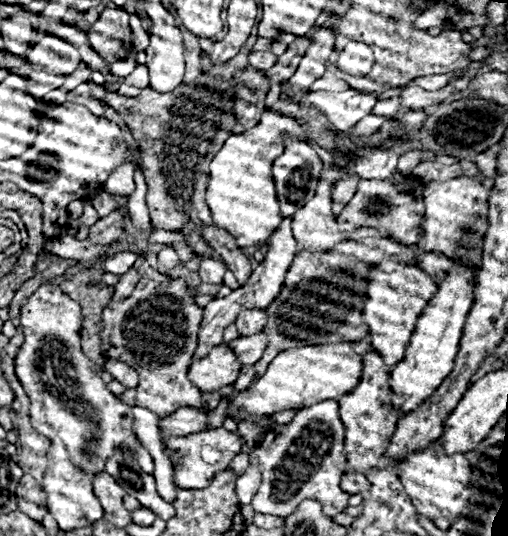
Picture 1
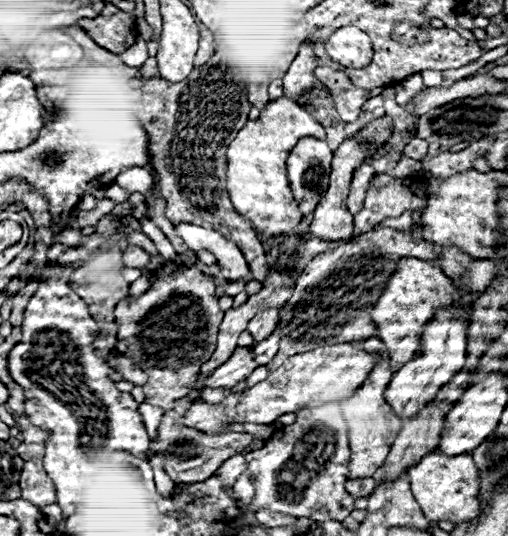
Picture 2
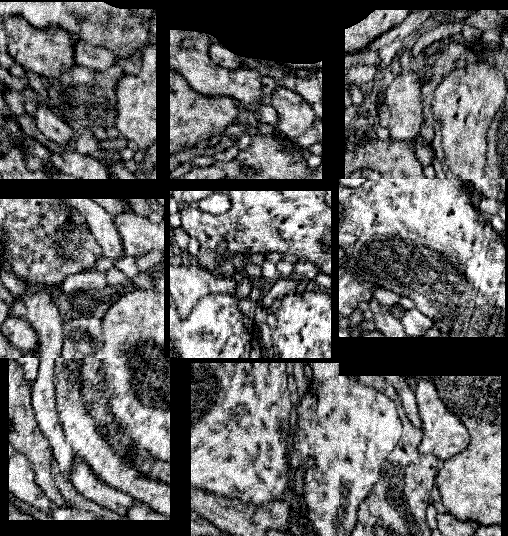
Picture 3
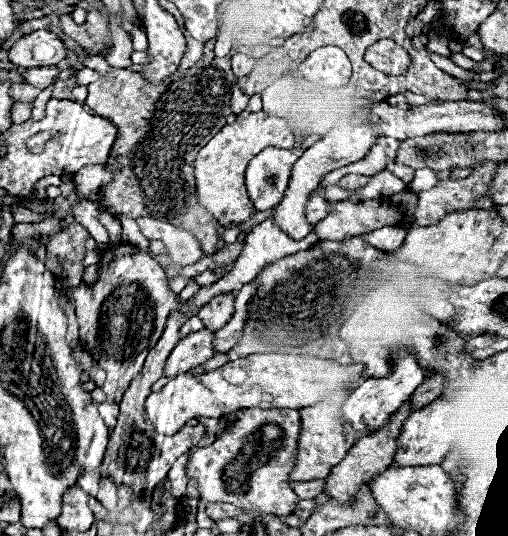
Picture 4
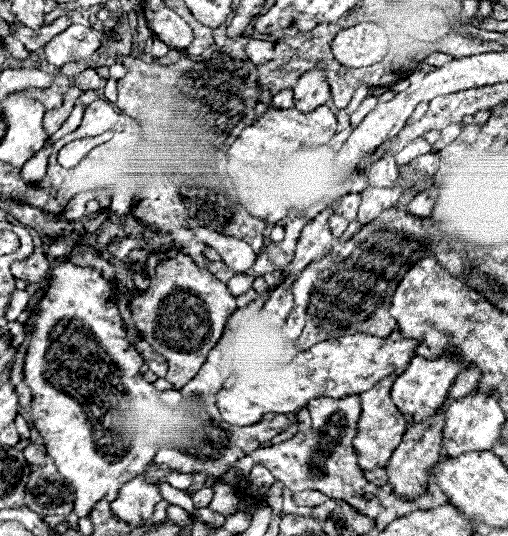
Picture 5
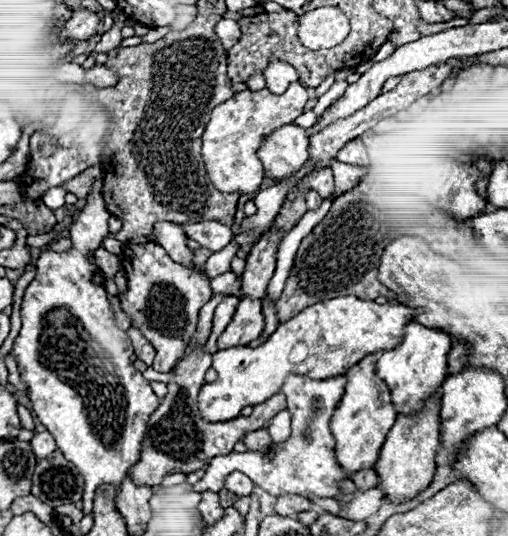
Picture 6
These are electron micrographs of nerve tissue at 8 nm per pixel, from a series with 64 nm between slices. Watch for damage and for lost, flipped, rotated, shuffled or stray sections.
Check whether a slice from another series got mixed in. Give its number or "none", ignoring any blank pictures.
3

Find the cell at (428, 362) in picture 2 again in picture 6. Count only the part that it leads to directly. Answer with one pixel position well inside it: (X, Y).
(414, 372)

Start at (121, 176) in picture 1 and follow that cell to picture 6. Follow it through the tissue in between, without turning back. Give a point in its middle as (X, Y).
(80, 368)

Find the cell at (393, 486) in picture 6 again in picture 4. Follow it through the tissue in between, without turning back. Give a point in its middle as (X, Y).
(373, 455)

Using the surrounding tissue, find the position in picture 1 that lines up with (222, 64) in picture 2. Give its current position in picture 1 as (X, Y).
(213, 75)

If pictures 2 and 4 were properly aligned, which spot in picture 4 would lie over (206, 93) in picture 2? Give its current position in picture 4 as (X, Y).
(185, 100)

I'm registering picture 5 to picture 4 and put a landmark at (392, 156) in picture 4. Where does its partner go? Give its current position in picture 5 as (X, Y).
(419, 122)

